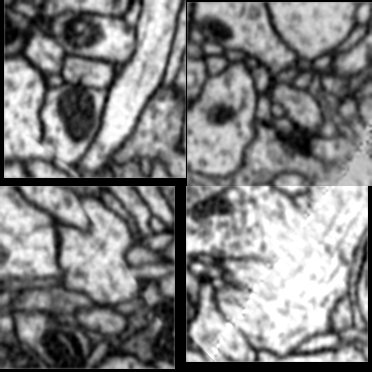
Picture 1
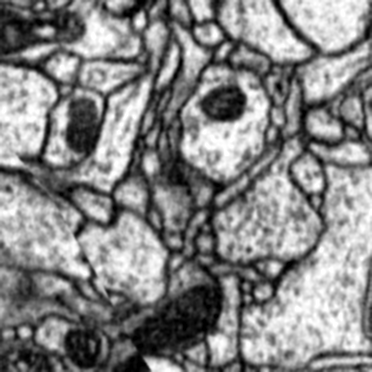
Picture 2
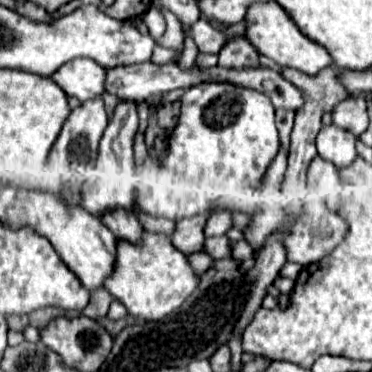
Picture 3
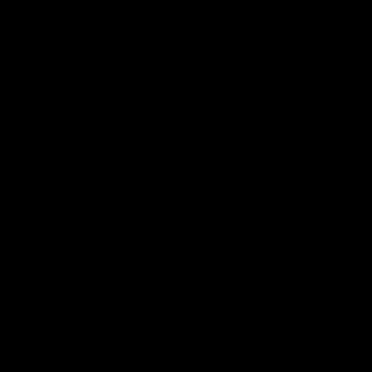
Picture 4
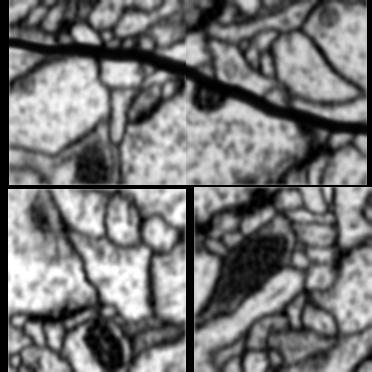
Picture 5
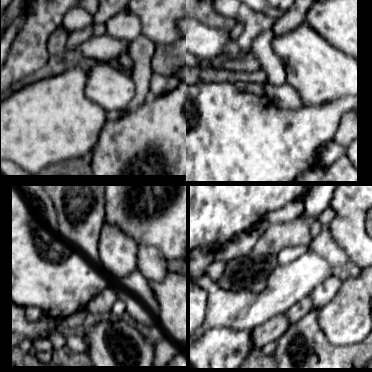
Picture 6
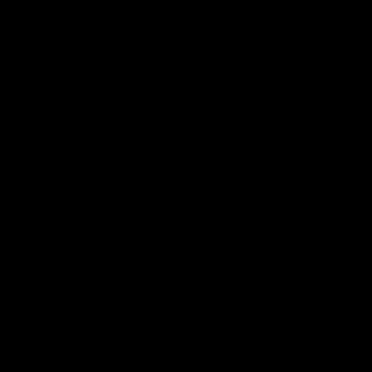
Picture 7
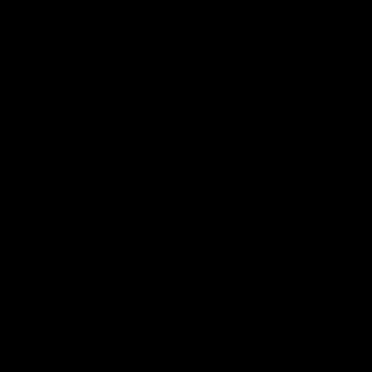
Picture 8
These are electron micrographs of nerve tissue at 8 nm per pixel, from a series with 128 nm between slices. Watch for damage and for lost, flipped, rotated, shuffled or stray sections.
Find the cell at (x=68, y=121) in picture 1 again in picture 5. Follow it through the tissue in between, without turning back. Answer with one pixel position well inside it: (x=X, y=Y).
(x=83, y=180)

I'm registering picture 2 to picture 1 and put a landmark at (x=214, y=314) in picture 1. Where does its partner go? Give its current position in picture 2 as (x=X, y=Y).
(x=223, y=319)

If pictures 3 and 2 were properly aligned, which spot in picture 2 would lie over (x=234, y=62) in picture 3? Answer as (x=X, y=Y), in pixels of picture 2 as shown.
(x=234, y=55)

